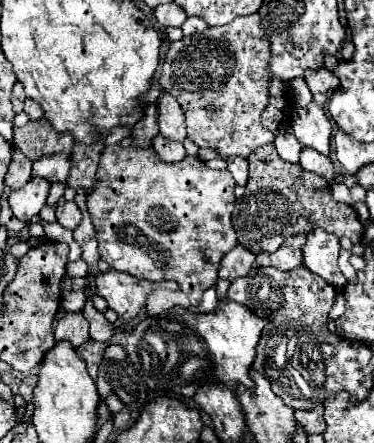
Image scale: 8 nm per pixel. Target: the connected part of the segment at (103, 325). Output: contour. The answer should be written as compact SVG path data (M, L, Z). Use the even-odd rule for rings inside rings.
M86 290L88 302L84 306L84 318L90 322L90 338L92 340L104 340L108 342L114 334L116 334L116 326L112 322L108 322L94 306L90 300L90 290Z

